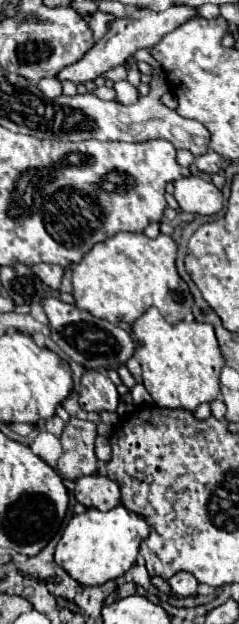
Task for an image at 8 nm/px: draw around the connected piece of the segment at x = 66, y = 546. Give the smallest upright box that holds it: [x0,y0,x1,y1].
[55,506,149,586]

